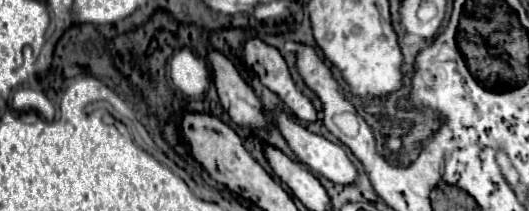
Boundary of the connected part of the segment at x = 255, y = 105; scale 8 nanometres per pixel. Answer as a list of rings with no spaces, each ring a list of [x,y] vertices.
[[[209,48],[209,62],[213,66],[219,100],[231,120],[239,126],[263,128],[267,120],[261,112],[261,102],[247,86],[247,82],[239,76],[233,62],[215,48]]]

